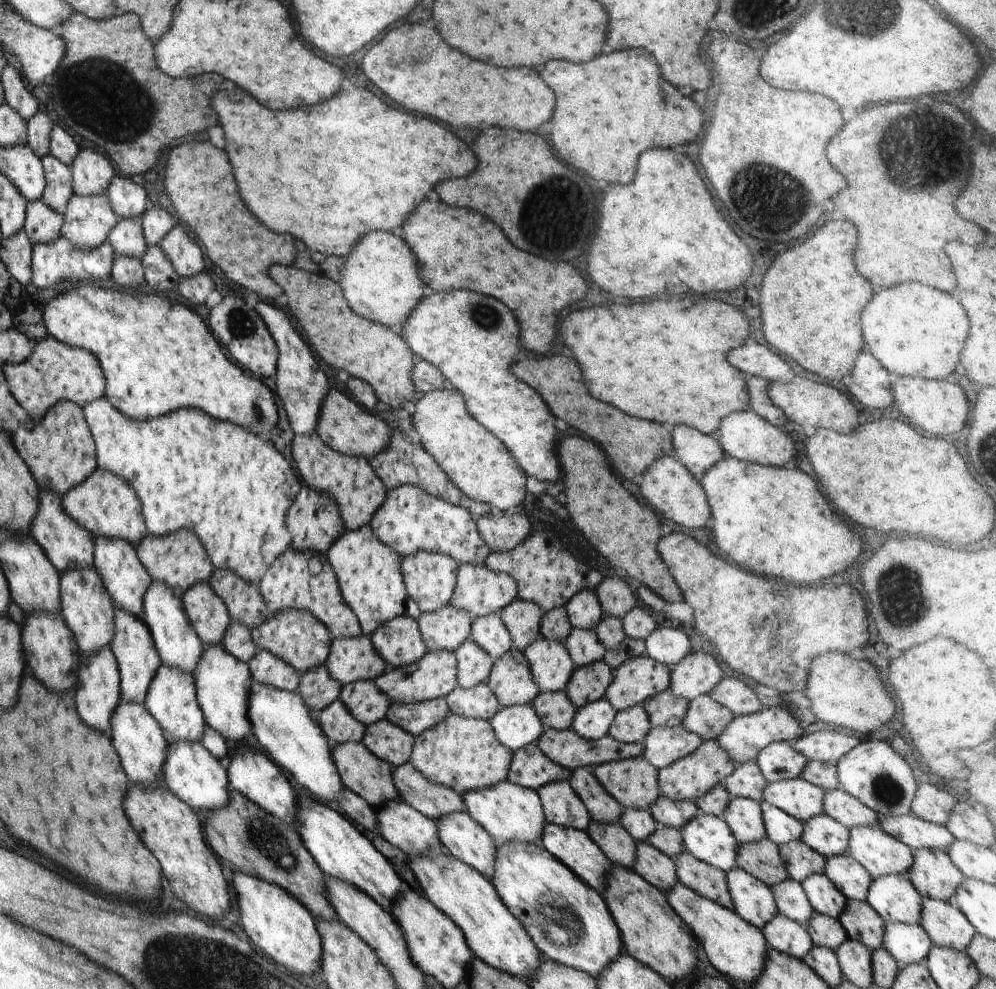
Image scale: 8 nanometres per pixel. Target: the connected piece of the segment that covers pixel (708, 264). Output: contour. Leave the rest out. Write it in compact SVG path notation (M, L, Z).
M656 148L656 150L646 150L644 154L640 154L638 160L638 174L634 178L634 182L630 186L608 186L606 194L602 196L602 222L600 222L600 234L594 240L592 248L590 248L590 260L588 260L588 272L592 276L592 280L608 290L614 296L624 296L624 298L650 298L654 294L686 294L686 290L694 292L694 294L706 294L706 292L722 292L722 290L734 290L740 284L744 284L744 280L752 274L754 262L752 262L752 254L748 250L748 246L734 234L734 230L726 224L726 220L720 216L708 188L704 186L704 180L700 178L696 166L682 154L674 152L674 150L664 150L664 148Z

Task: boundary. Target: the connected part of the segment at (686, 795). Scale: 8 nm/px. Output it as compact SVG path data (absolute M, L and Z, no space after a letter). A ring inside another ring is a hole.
M715 740L702 742L700 748L696 748L692 754L688 754L686 758L680 758L678 762L674 762L672 766L662 768L658 774L658 786L660 795L668 800L688 800L696 801L702 798L716 786L720 784L728 776L735 772L737 766L728 758L728 754L718 746Z

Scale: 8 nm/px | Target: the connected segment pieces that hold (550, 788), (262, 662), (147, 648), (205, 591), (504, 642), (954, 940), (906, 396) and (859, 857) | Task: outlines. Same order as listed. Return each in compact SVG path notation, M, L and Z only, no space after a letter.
M568 781L552 782L537 791L545 821L550 824L588 832L591 817Z
M258 650L247 664L251 679L260 684L288 692L297 691L300 685L301 674L266 650Z
M119 610L115 614L115 640L111 646L116 662L119 662L120 674L123 678L123 702L128 704L145 704L152 682L159 673L161 661L156 650L151 632L142 618L132 616L130 612Z
M198 582L181 598L188 622L204 647L218 646L231 624L227 607L206 582Z
M500 612L480 616L471 622L471 640L474 640L493 661L509 652L512 638L502 622Z
M923 898L918 924L936 946L966 950L976 934L970 921L949 902Z
M902 376L892 386L894 400L898 410L910 420L910 424L922 428L930 436L952 436L964 428L968 420L968 400L958 384L938 382L938 380L920 380Z
M879 825L856 826L849 830L848 854L872 876L902 876L914 862L913 851L884 833Z

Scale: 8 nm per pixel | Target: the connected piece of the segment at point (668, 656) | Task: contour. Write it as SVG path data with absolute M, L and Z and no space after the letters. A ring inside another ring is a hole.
M658 627L645 641L645 655L669 669L691 652L689 637L680 629Z

